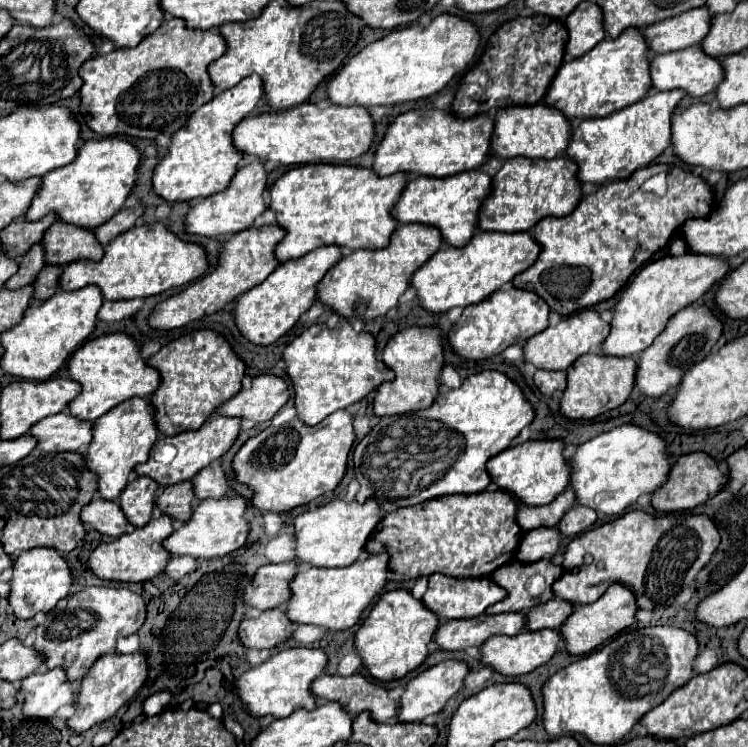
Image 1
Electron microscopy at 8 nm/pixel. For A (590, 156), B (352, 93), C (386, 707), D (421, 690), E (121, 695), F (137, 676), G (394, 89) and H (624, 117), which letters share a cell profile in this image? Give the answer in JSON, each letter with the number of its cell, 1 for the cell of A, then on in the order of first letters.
{"A":1,"B":2,"C":3,"D":4,"E":5,"F":5,"G":2,"H":1}

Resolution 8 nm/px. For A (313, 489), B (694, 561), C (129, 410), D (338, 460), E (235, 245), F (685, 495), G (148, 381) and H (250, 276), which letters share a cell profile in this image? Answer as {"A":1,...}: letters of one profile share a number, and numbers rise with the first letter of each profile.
{"A":1,"B":2,"C":3,"D":1,"E":4,"F":5,"G":6,"H":4}

